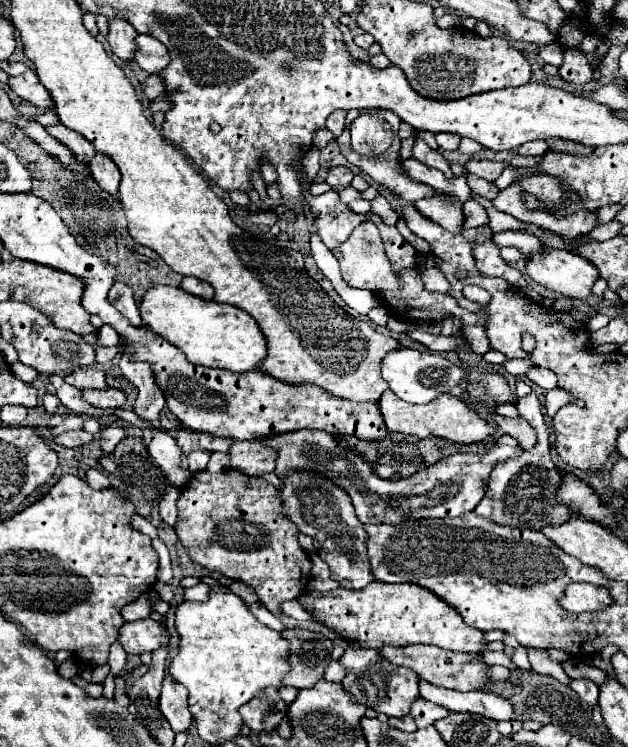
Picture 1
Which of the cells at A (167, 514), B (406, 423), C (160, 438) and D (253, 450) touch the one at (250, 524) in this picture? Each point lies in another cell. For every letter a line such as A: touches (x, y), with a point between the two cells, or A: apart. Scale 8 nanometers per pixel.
A: touches (176, 508)
B: apart
C: touches (187, 483)
D: touches (243, 473)

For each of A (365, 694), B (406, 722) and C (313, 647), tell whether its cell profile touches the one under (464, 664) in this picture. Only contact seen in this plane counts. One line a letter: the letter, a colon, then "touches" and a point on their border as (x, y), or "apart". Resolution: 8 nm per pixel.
A: touches (398, 665)
B: apart
C: apart

